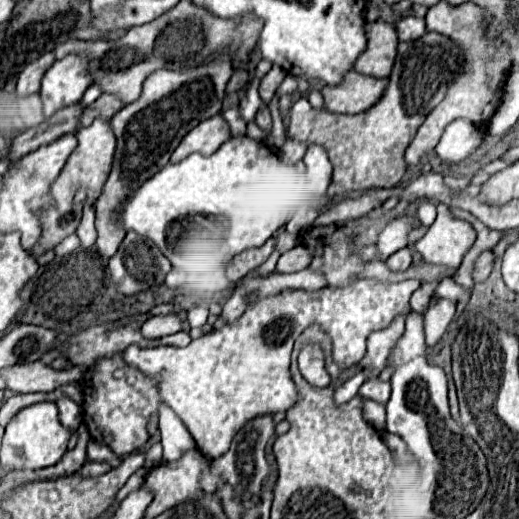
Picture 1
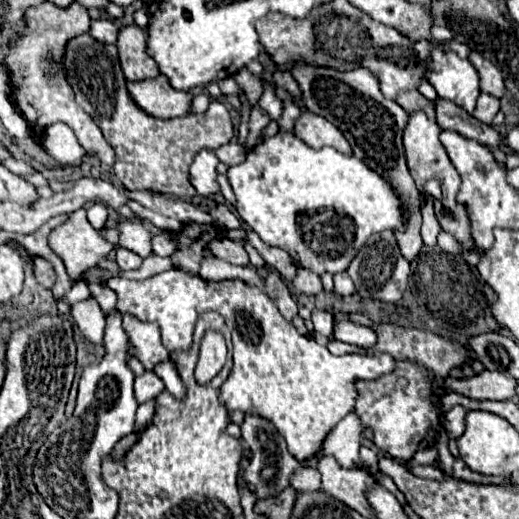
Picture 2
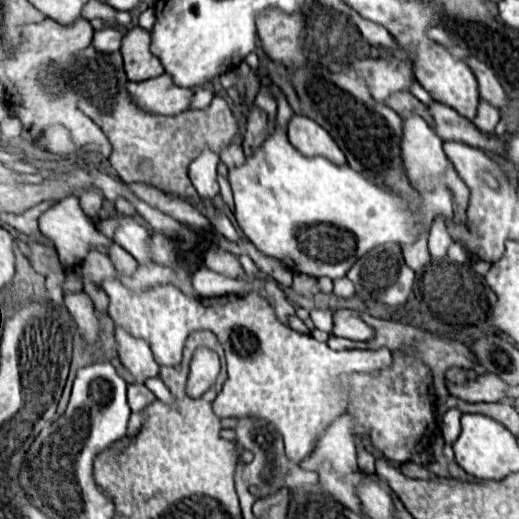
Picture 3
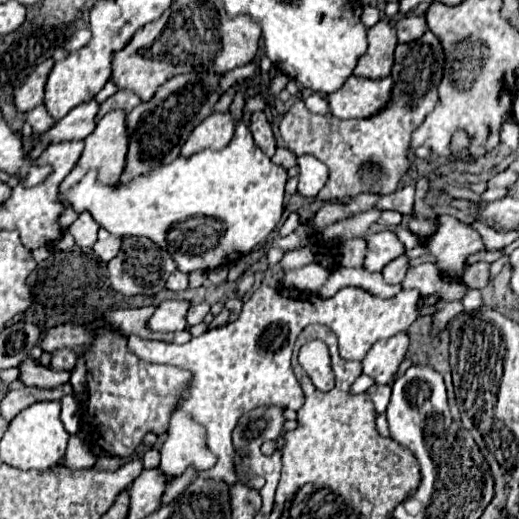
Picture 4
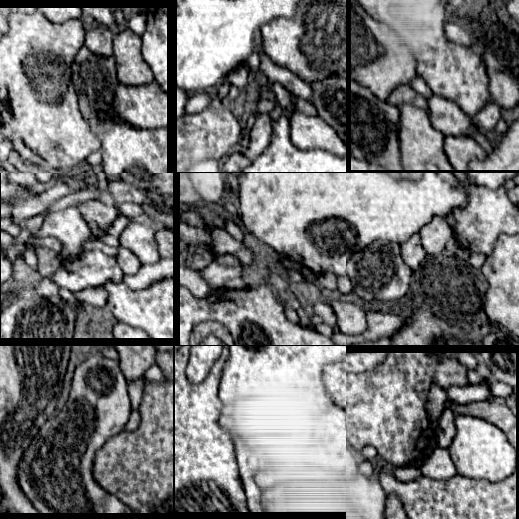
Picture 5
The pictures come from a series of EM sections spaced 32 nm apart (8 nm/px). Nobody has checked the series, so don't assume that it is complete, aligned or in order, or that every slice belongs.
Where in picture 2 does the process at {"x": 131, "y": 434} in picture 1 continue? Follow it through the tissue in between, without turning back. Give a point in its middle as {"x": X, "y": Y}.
{"x": 400, "y": 408}

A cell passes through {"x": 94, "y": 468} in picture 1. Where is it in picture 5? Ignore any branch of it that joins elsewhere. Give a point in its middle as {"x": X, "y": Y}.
{"x": 407, "y": 473}

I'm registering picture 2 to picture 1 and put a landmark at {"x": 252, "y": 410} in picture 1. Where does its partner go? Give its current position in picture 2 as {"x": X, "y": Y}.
{"x": 266, "y": 411}

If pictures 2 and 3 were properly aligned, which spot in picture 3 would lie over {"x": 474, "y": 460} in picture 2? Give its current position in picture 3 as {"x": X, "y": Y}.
{"x": 469, "y": 461}

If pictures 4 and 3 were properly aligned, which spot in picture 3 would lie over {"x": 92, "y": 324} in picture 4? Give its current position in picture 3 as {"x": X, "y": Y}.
{"x": 427, "y": 339}

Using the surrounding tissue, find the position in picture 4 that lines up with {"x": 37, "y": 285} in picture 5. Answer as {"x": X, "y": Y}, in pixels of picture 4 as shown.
{"x": 485, "y": 299}

